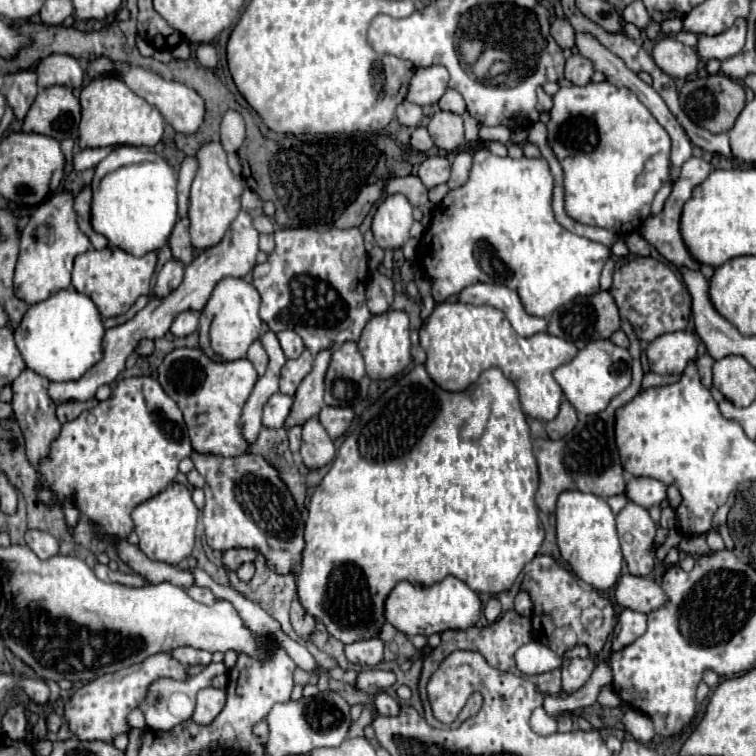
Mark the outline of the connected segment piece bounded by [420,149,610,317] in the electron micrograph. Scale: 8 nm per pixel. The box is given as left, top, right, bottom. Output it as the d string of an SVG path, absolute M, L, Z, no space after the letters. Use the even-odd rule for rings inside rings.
M478 149L474 153L470 179L462 187L450 191L434 207L432 223L420 239L420 263L432 283L432 297L442 303L454 299L464 287L478 281L506 283L506 287L520 295L526 313L534 317L548 317L566 301L572 301L578 295L596 293L600 289L600 271L610 257L610 249L564 229L552 213L552 191L554 177L544 157L512 159L496 157L488 149Z

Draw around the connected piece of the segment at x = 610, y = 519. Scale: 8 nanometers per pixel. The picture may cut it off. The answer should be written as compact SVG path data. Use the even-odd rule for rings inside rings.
M564 491L556 503L556 541L562 559L572 567L576 577L594 589L610 589L622 569L622 551L616 535L614 513L608 503L592 493Z

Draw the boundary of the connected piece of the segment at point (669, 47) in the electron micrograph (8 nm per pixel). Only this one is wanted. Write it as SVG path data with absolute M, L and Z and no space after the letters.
M662 37L652 49L654 63L670 77L688 77L698 67L698 57L692 47L678 43L674 37Z

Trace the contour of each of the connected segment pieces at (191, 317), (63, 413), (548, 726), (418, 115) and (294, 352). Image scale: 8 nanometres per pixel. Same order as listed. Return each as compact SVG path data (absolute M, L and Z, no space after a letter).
M184 311L184 313L180 313L174 319L174 323L170 327L170 333L174 337L186 337L186 335L190 335L190 333L196 331L198 319L200 319L200 311Z
M92 399L92 401L86 401L86 403L66 403L66 405L58 405L56 409L56 417L60 423L68 423L72 419L76 419L84 409L92 409L98 401Z
M542 707L534 709L534 713L532 713L532 717L530 717L530 727L532 727L532 731L538 733L538 735L552 735L552 733L558 731L556 719L548 717Z
M402 101L396 109L396 119L404 127L418 127L422 121L422 107L410 101Z
M286 329L286 331L280 331L280 333L276 333L276 335L278 335L280 347L282 347L286 359L294 359L294 357L298 357L298 353L302 353L304 343L302 343L302 339L300 339L298 333Z

